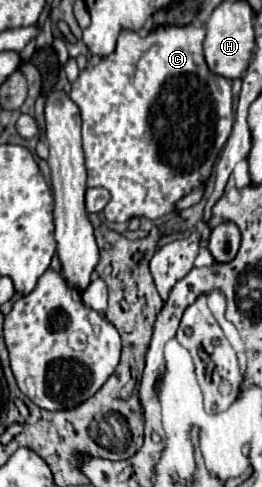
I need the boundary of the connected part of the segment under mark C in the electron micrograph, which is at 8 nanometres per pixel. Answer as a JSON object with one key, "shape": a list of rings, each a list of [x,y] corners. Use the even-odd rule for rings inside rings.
{"shape":[[[186,25],[186,27],[160,27],[154,33],[148,33],[144,37],[140,37],[138,33],[132,31],[122,31],[118,37],[118,45],[116,51],[110,53],[108,57],[102,57],[98,65],[88,67],[80,73],[78,81],[72,83],[72,101],[80,107],[80,115],[82,115],[82,139],[84,139],[84,153],[86,153],[86,169],[88,169],[88,187],[104,187],[110,191],[110,203],[108,207],[104,207],[104,215],[108,221],[128,221],[132,217],[148,217],[148,219],[158,219],[164,217],[172,211],[176,211],[176,203],[188,195],[194,187],[200,187],[208,181],[210,173],[212,173],[212,165],[218,157],[218,153],[222,151],[224,143],[230,137],[232,131],[232,123],[234,123],[234,111],[232,111],[232,89],[230,89],[230,81],[212,73],[206,65],[204,59],[204,27],[194,27],[194,25]]]}

